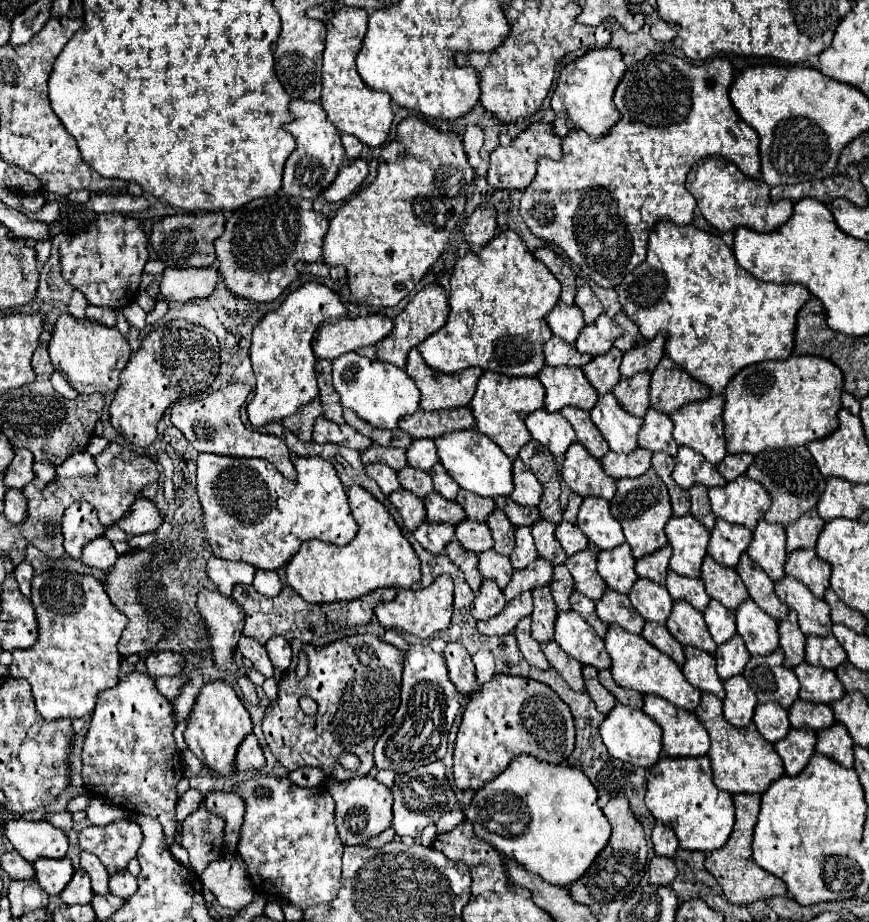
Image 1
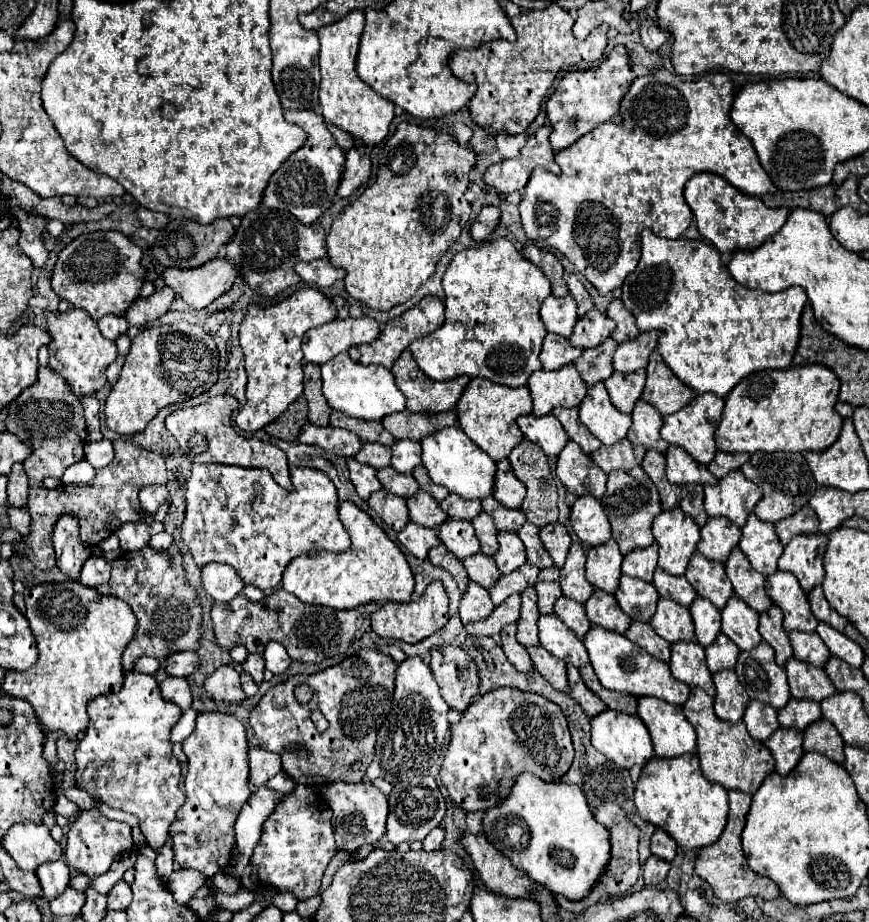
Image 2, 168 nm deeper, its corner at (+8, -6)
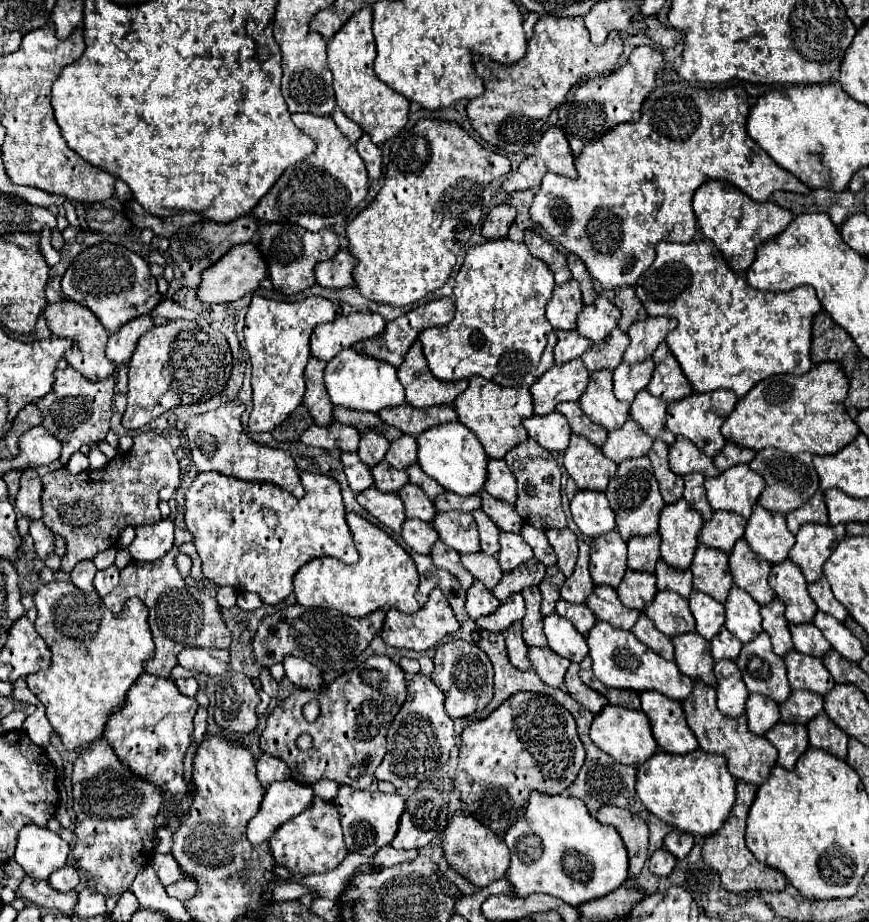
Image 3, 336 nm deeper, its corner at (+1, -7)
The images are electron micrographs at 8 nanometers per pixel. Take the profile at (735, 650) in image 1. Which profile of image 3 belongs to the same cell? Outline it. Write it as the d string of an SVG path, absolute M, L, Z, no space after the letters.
M721 629L711 641L711 655L715 661L737 659L741 647L743 647L743 643L737 637L733 637L727 629Z

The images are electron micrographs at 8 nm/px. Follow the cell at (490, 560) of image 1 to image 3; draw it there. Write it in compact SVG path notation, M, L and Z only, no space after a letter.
M483 551L473 553L473 555L461 555L461 563L477 581L483 581L487 589L493 589L503 577L497 557L485 555Z

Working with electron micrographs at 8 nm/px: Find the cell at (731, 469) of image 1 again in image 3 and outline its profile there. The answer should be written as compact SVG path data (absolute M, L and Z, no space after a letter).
M725 443L723 451L713 461L715 461L715 467L719 471L727 471L729 467L735 467L735 465L741 465L741 463L749 463L753 457L755 457L753 449L739 447L735 443Z

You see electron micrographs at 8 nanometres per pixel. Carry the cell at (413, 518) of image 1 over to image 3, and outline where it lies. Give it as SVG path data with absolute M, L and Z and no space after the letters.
M369 487L367 491L357 495L357 501L361 507L365 507L381 525L389 527L391 531L399 533L401 523L407 519L403 513L403 503L397 493L383 493L375 487Z

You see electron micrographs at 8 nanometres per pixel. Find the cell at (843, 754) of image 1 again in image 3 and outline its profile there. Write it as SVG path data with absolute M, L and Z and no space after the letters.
M825 713L807 723L807 733L811 747L819 747L839 759L847 757L849 735L845 735L845 731L841 731L841 727L837 727Z

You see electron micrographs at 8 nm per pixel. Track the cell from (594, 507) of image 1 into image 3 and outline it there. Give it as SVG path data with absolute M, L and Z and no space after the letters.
M579 491L571 501L571 515L583 535L597 539L615 529L615 515L603 493Z

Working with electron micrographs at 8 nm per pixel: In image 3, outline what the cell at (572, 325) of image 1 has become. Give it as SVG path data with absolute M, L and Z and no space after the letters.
M571 279L569 283L555 287L553 297L547 303L547 319L553 329L575 329L575 319L583 309L579 283Z

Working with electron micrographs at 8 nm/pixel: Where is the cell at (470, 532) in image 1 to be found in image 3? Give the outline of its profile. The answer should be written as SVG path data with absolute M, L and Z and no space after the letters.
M447 511L437 513L433 527L439 533L439 539L459 553L477 553L479 551L479 531L471 513Z

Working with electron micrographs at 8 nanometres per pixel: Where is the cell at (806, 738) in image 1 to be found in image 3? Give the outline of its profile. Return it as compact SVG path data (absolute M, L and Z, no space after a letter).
M777 723L773 729L765 733L765 737L777 747L779 751L779 765L785 769L793 769L797 759L803 755L805 749L809 749L807 729L803 725L791 725L791 723Z

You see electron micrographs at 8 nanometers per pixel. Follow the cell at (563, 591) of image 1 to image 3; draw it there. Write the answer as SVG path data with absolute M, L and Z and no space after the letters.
M553 565L553 567L547 567L547 575L543 577L539 589L541 589L541 597L543 597L543 603L541 603L541 615L551 615L555 611L555 603L561 599L561 587L563 587L563 581L565 581L565 575L563 571Z

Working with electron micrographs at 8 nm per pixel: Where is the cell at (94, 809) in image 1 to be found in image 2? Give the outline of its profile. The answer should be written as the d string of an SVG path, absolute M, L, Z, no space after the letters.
M60 790L56 792L56 806L54 806L54 812L62 814L62 816L66 816L66 818L76 818L78 810L80 810L80 808L78 808L74 802L70 802Z

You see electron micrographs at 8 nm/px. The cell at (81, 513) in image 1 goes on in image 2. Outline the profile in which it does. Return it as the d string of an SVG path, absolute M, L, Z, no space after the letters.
M60 518L58 526L54 528L54 550L58 558L58 568L78 580L84 562L90 558L92 550L78 542L78 524L76 518Z

